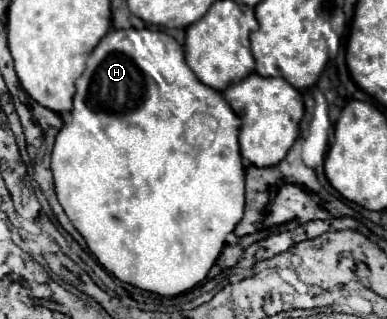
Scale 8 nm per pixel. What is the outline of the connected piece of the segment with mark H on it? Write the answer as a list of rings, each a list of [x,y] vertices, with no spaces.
[[[110,30],[94,52],[88,56],[88,68],[76,80],[76,96],[74,110],[70,112],[68,122],[56,136],[56,144],[52,150],[52,174],[56,184],[56,196],[68,214],[74,228],[86,240],[90,252],[98,258],[98,262],[114,274],[118,280],[128,282],[140,290],[156,292],[162,296],[178,296],[196,284],[200,284],[212,264],[216,262],[220,250],[224,248],[226,234],[234,230],[244,214],[244,164],[238,148],[238,128],[240,118],[230,110],[230,104],[222,98],[222,94],[194,76],[194,72],[186,66],[182,46],[160,30]]]

